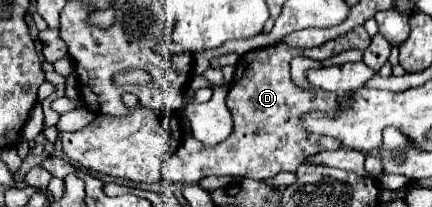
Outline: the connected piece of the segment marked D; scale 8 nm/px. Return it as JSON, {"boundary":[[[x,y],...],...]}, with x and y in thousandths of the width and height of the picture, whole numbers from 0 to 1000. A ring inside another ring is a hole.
{"boundary":[[[822,130],[813,159],[803,159],[794,179],[766,188],[766,198],[738,217],[738,227],[706,237],[706,246],[674,237],[664,217],[627,217],[627,227],[586,237],[586,246],[558,266],[549,314],[544,314],[539,411],[535,411],[535,430],[525,449],[525,527],[535,536],[535,565],[539,565],[539,643],[521,681],[498,700],[498,710],[475,710],[475,700],[461,710],[461,681],[447,652],[433,652],[428,681],[419,691],[419,710],[405,729],[405,749],[382,787],[382,826],[387,826],[382,855],[391,874],[400,874],[400,884],[424,884],[424,894],[461,884],[470,855],[484,855],[484,845],[572,855],[572,865],[590,865],[590,874],[604,874],[604,884],[623,884],[650,826],[683,836],[688,802],[694,802],[715,749],[729,749],[729,739],[743,739],[743,729],[752,725],[785,720],[789,691],[780,691],[780,671],[752,671],[752,662],[715,671],[720,652],[706,652],[706,633],[697,633],[697,614],[688,594],[692,546],[706,546],[706,536],[771,536],[771,498],[780,488],[780,459],[766,449],[766,440],[752,440],[752,430],[734,430],[734,420],[720,420],[720,430],[688,420],[674,391],[674,362],[669,362],[669,295],[678,275],[688,275],[688,266],[706,266],[715,285],[748,295],[748,285],[762,285],[762,275],[771,275],[771,266],[780,266],[780,256],[789,256],[799,237],[836,237],[836,246],[845,246],[854,227],[854,208],[859,208],[859,179],[850,169],[850,150],[840,130]],[[650,565],[664,565],[664,575],[674,575],[674,594],[688,594],[688,604],[655,604]]]}

